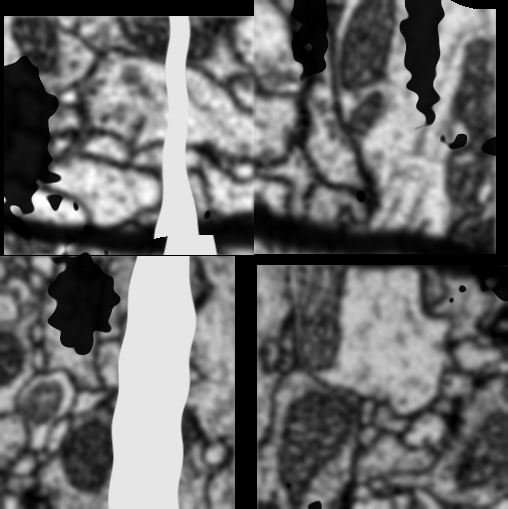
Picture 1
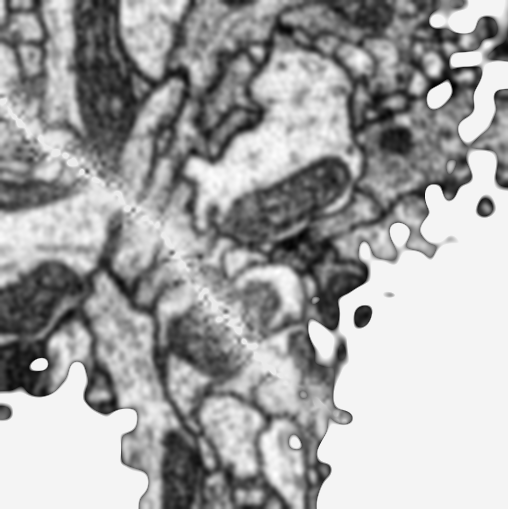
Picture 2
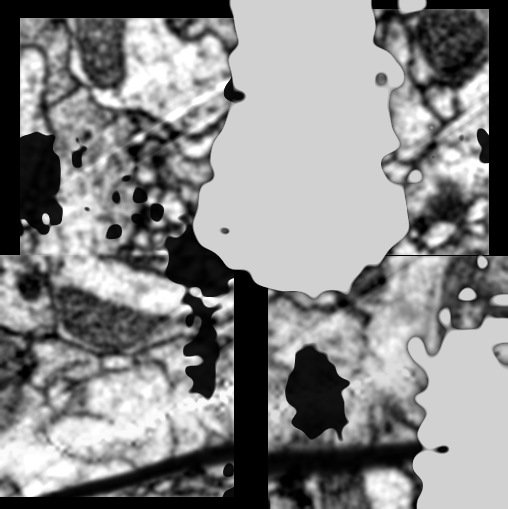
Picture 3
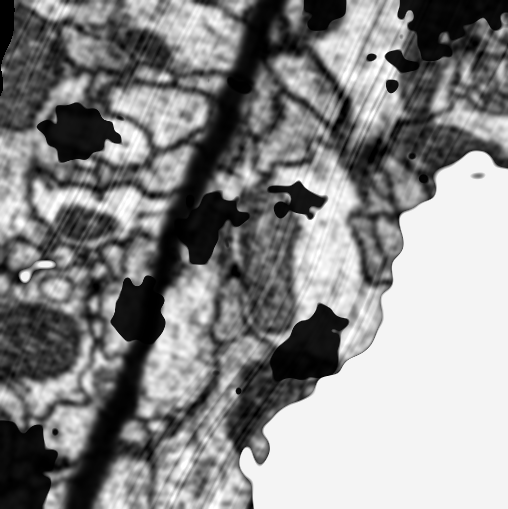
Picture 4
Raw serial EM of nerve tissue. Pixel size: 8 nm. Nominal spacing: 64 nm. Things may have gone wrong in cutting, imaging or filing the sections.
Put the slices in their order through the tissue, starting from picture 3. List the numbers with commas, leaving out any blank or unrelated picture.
3, 2, 4, 1

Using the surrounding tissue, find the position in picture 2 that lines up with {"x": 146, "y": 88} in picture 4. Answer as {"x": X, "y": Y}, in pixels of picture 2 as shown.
{"x": 220, "y": 459}

